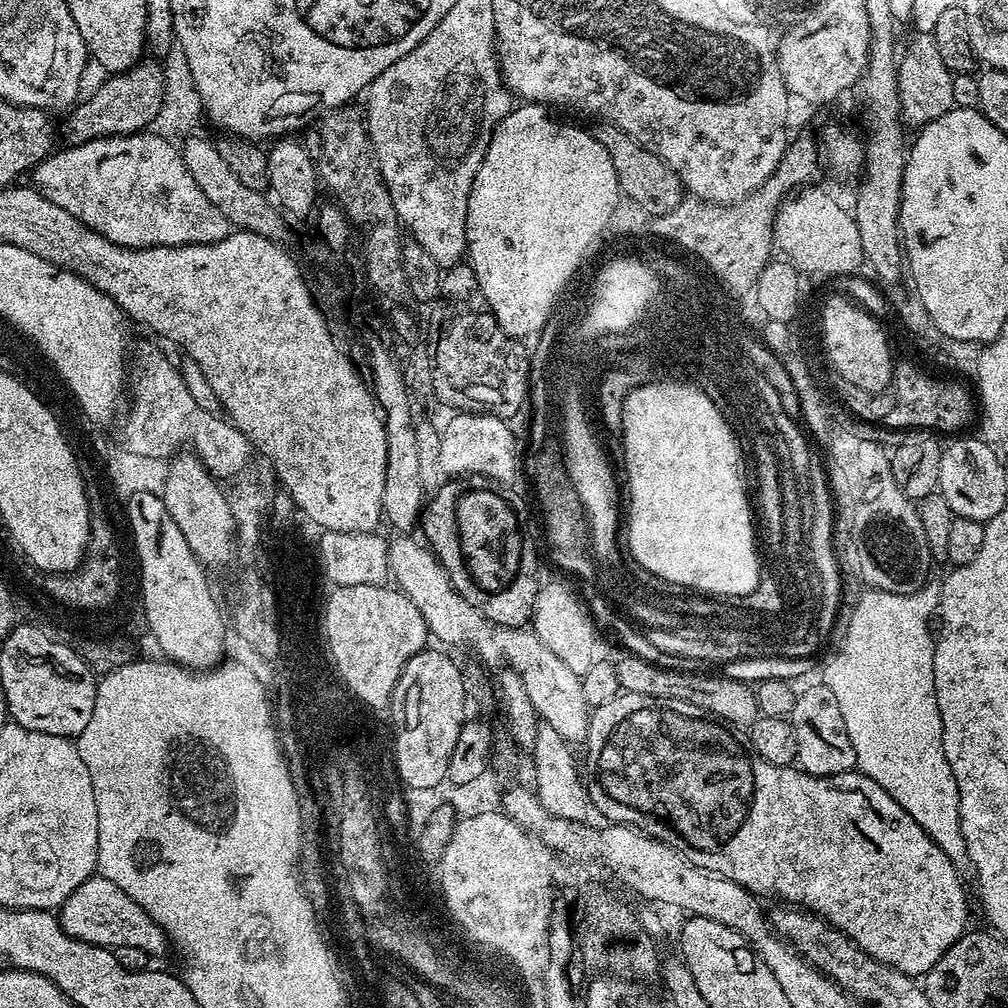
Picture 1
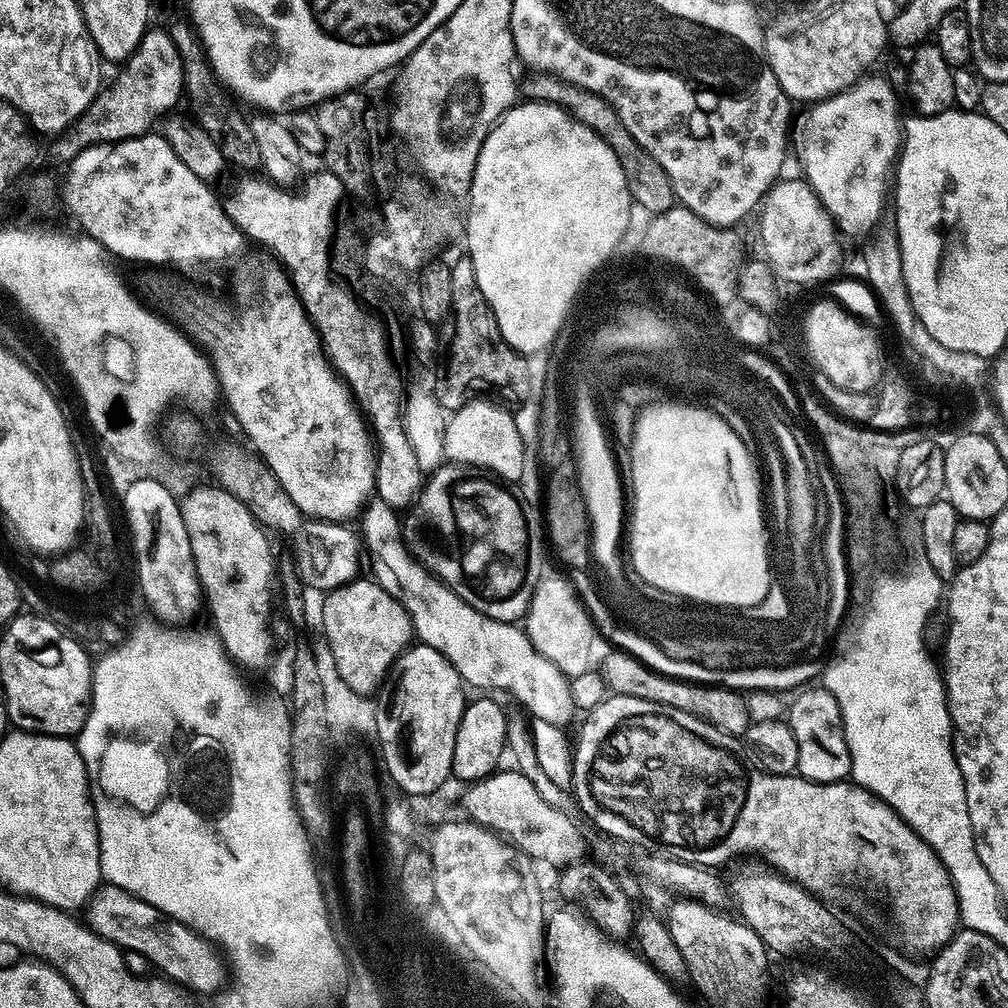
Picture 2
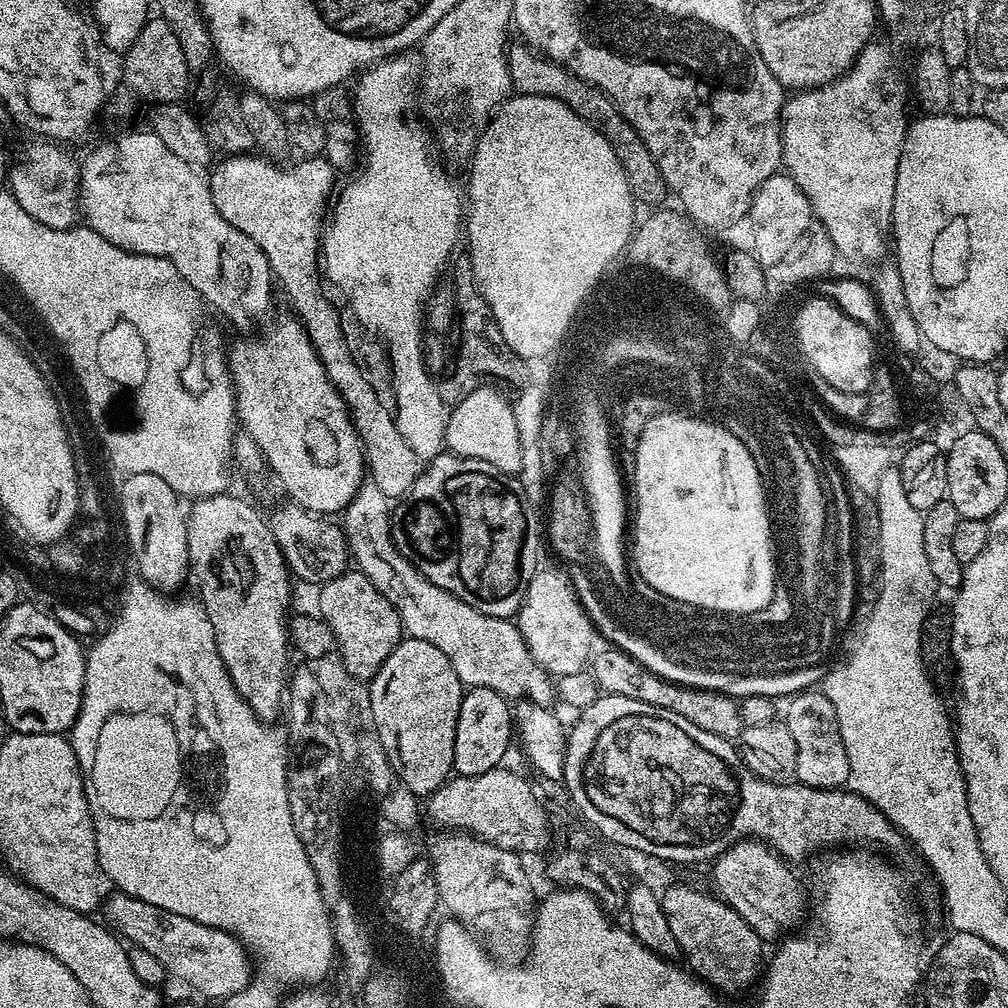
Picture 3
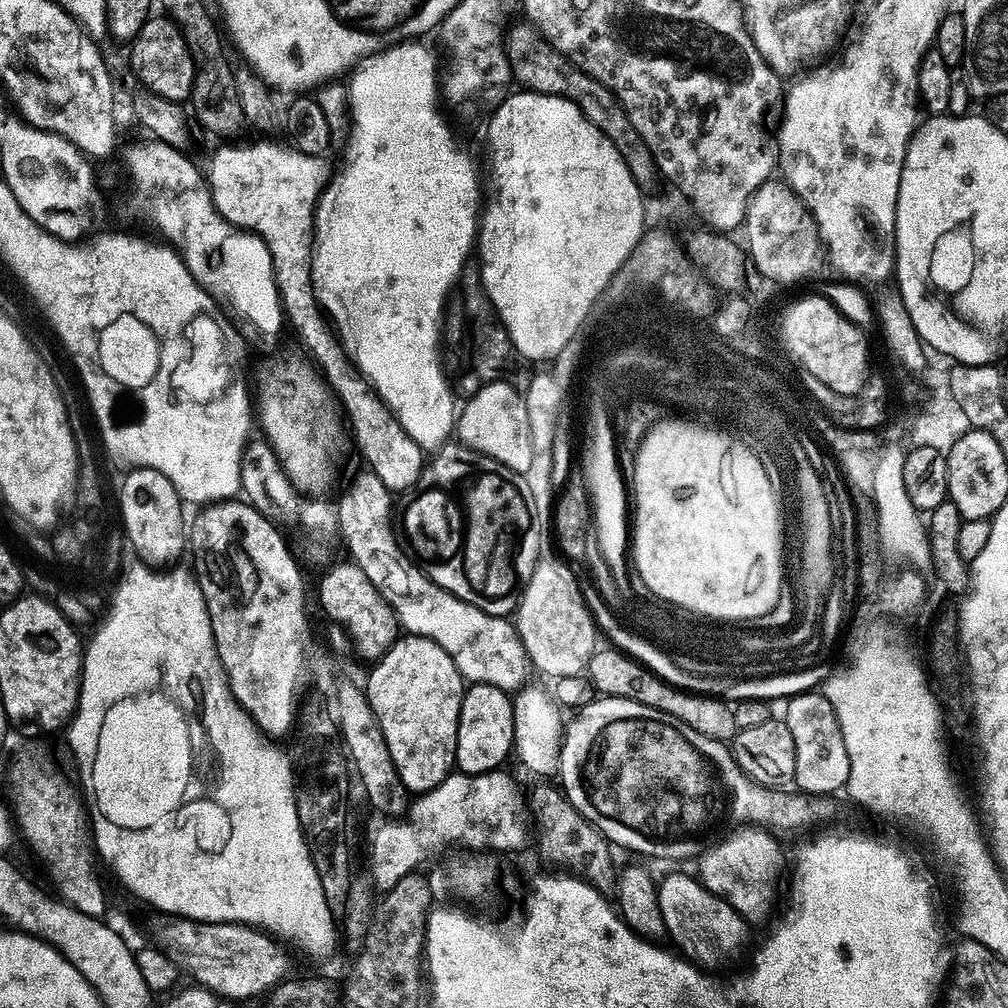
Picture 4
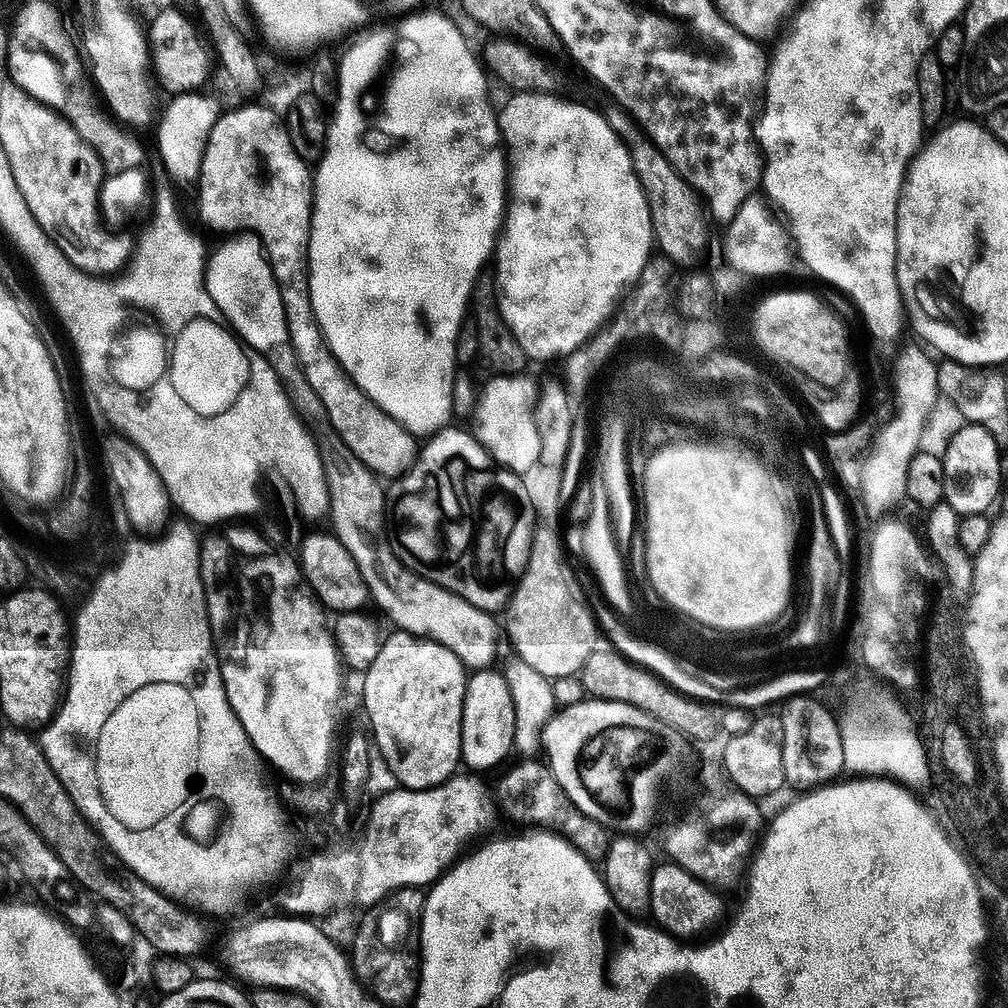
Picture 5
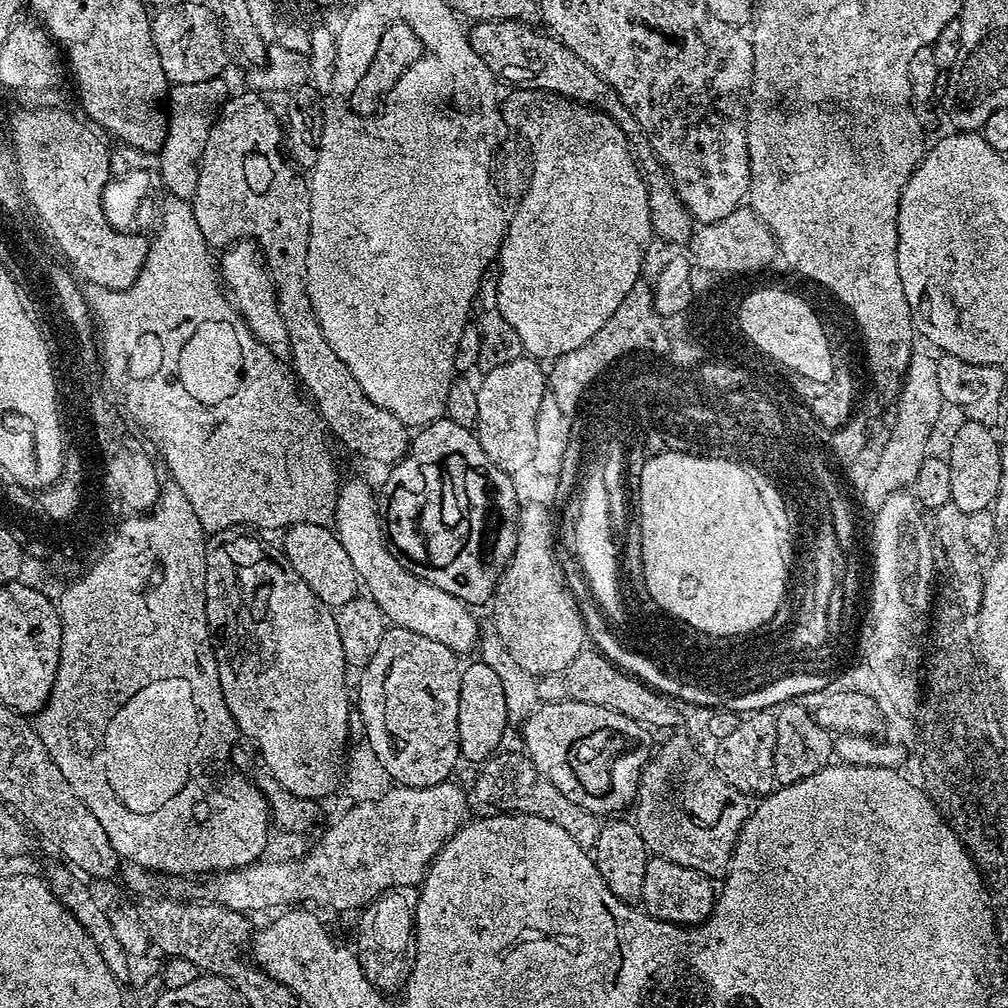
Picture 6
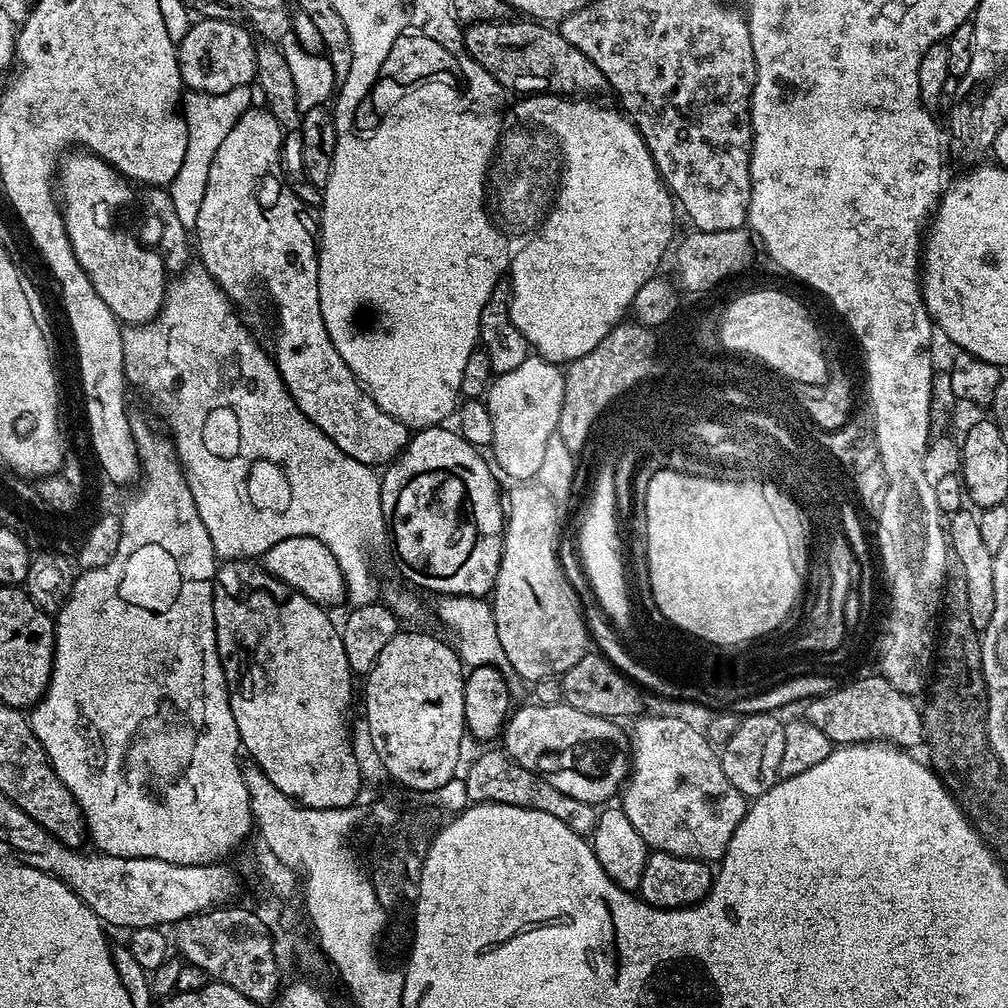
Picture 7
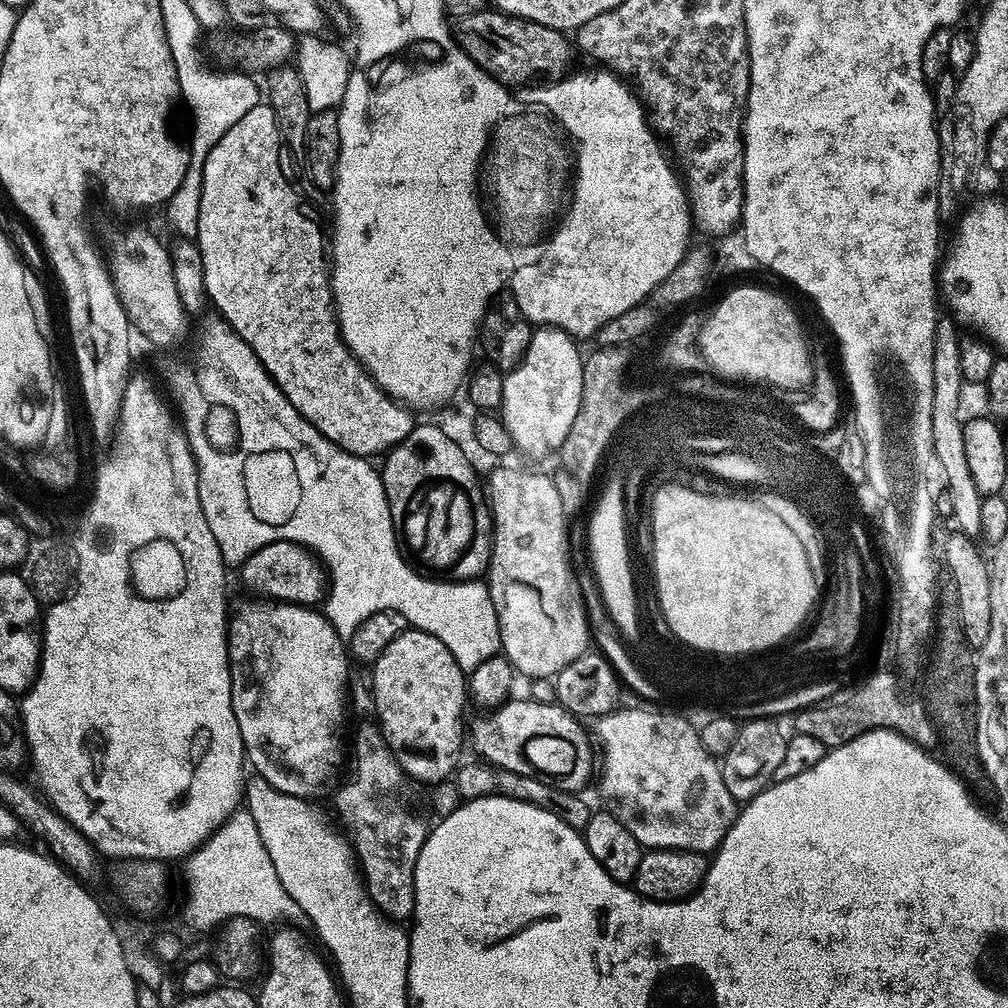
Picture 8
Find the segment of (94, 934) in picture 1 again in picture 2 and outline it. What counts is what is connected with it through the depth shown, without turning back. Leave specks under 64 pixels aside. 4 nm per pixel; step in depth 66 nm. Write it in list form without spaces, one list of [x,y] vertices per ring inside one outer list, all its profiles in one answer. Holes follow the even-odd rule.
[[[105,883],[96,889],[86,905],[88,912],[87,927],[117,944],[121,950],[138,950],[146,954],[153,969],[161,968],[167,979],[185,990],[193,988],[196,992],[210,992],[220,982],[220,968],[216,965],[218,952],[204,937],[197,935],[192,928],[182,922],[169,920],[154,906],[142,902],[137,896],[130,895],[117,884]]]

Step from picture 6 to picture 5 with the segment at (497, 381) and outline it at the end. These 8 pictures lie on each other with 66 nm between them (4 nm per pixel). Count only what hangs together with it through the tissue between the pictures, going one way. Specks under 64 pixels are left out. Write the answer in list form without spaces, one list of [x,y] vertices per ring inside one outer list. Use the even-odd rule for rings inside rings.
[[[524,374],[492,376],[489,384],[484,389],[479,389],[474,409],[476,441],[501,468],[509,468],[517,474],[529,470],[530,466],[542,460],[538,428],[535,426],[533,413],[532,384],[526,377]]]

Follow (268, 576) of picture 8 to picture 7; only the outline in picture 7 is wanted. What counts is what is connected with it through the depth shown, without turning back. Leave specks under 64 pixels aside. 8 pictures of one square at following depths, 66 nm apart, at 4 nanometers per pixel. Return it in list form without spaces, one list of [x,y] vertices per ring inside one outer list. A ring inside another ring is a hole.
[[[287,536],[277,544],[272,544],[262,557],[262,568],[287,584],[293,592],[300,592],[316,604],[329,606],[328,604],[345,603],[344,575],[338,558],[330,552],[330,546],[326,546],[314,536]]]

